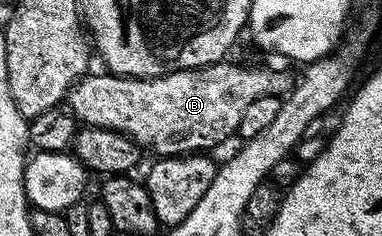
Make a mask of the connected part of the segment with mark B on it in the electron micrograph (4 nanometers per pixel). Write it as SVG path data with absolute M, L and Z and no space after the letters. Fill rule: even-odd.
M224 59L203 69L178 69L176 73L144 78L91 71L67 92L65 105L76 122L124 133L159 157L211 151L214 145L238 134L241 115L245 115L253 99L270 93L286 95L293 88L292 78L283 73L246 69L229 62Z

